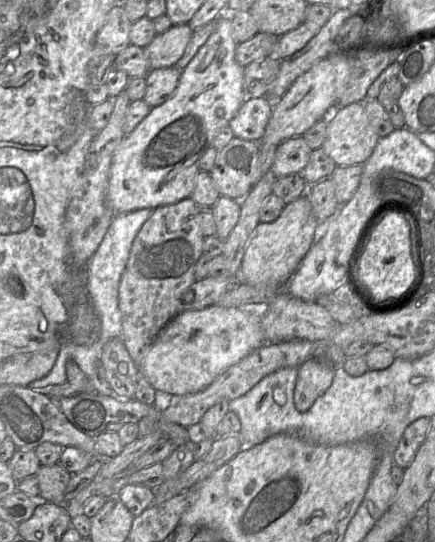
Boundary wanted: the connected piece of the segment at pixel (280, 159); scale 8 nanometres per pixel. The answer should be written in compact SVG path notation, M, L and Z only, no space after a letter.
M303 136L287 139L277 146L270 171L276 178L301 174L311 151Z

